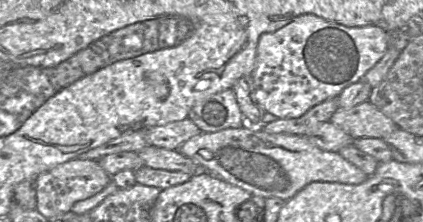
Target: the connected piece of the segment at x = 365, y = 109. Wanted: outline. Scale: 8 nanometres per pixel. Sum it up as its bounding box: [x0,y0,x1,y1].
[329,101,399,139]

